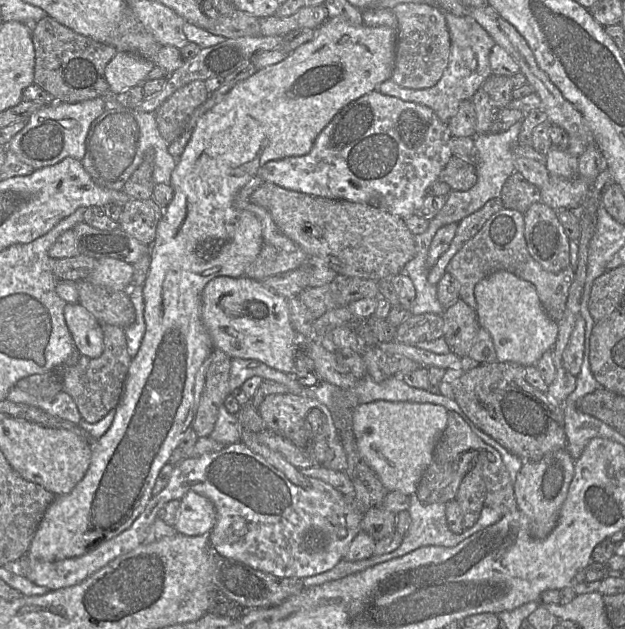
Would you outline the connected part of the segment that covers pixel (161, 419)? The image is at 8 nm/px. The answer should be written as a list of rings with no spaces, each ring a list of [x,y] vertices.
[[[328,18],[316,28],[315,35],[310,41],[300,45],[289,53],[284,60],[258,70],[246,80],[236,84],[219,103],[199,118],[184,152],[177,160],[177,165],[172,171],[170,185],[173,188],[173,199],[168,206],[164,208],[163,216],[157,225],[156,237],[150,248],[151,262],[147,278],[143,284],[146,329],[139,351],[131,360],[124,383],[123,393],[116,407],[115,417],[107,432],[98,440],[91,443],[91,461],[84,478],[69,494],[56,496],[54,501],[48,506],[31,541],[31,545],[26,554],[28,557],[54,562],[84,555],[129,529],[138,516],[144,511],[148,502],[153,497],[152,490],[161,469],[167,463],[170,463],[169,459],[173,451],[180,444],[186,432],[192,429],[193,420],[196,416],[200,397],[205,385],[206,371],[211,362],[213,351],[215,350],[211,336],[203,324],[201,317],[202,291],[206,284],[216,277],[228,276],[238,278],[246,276],[246,269],[259,255],[263,246],[263,229],[260,219],[250,211],[238,210],[234,207],[233,201],[236,194],[250,181],[258,178],[259,169],[267,162],[308,154],[318,135],[339,111],[363,95],[377,90],[381,83],[390,79],[395,66],[396,42],[397,32],[394,28],[388,26],[372,27],[364,24],[355,25],[343,18]]]

